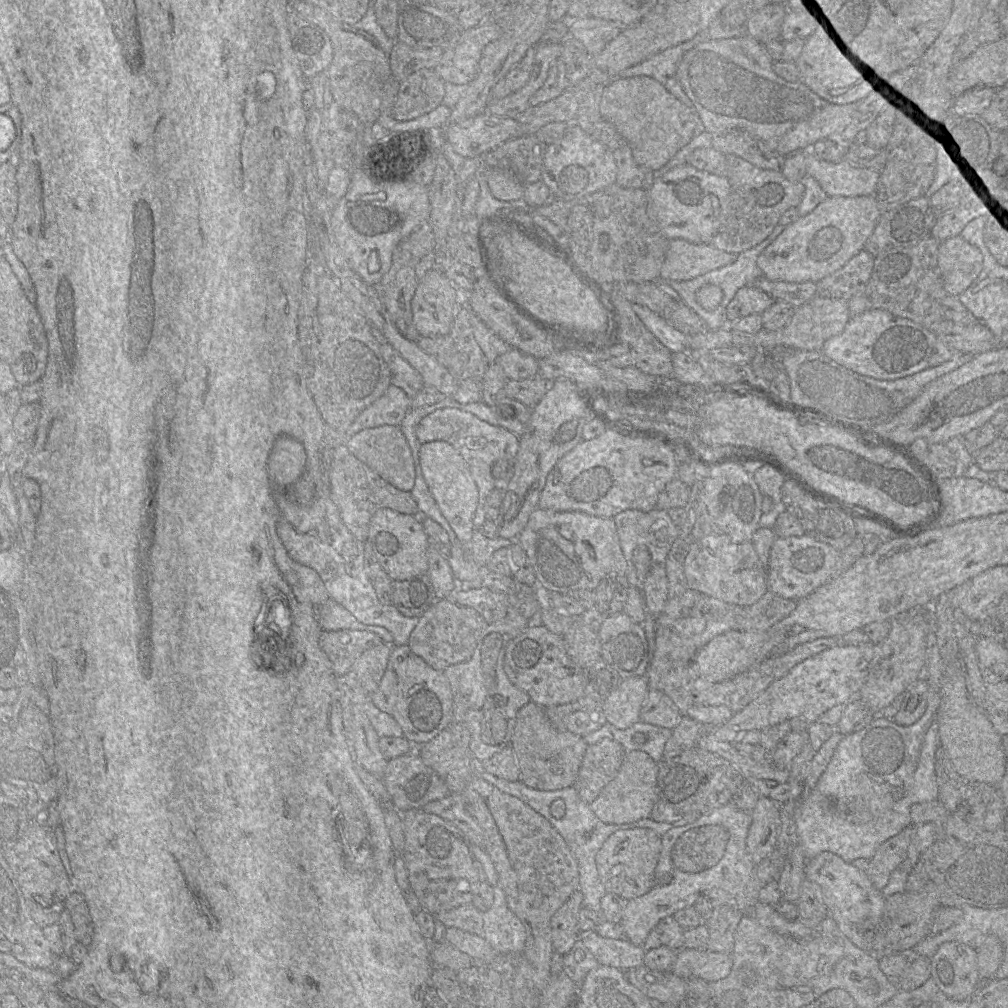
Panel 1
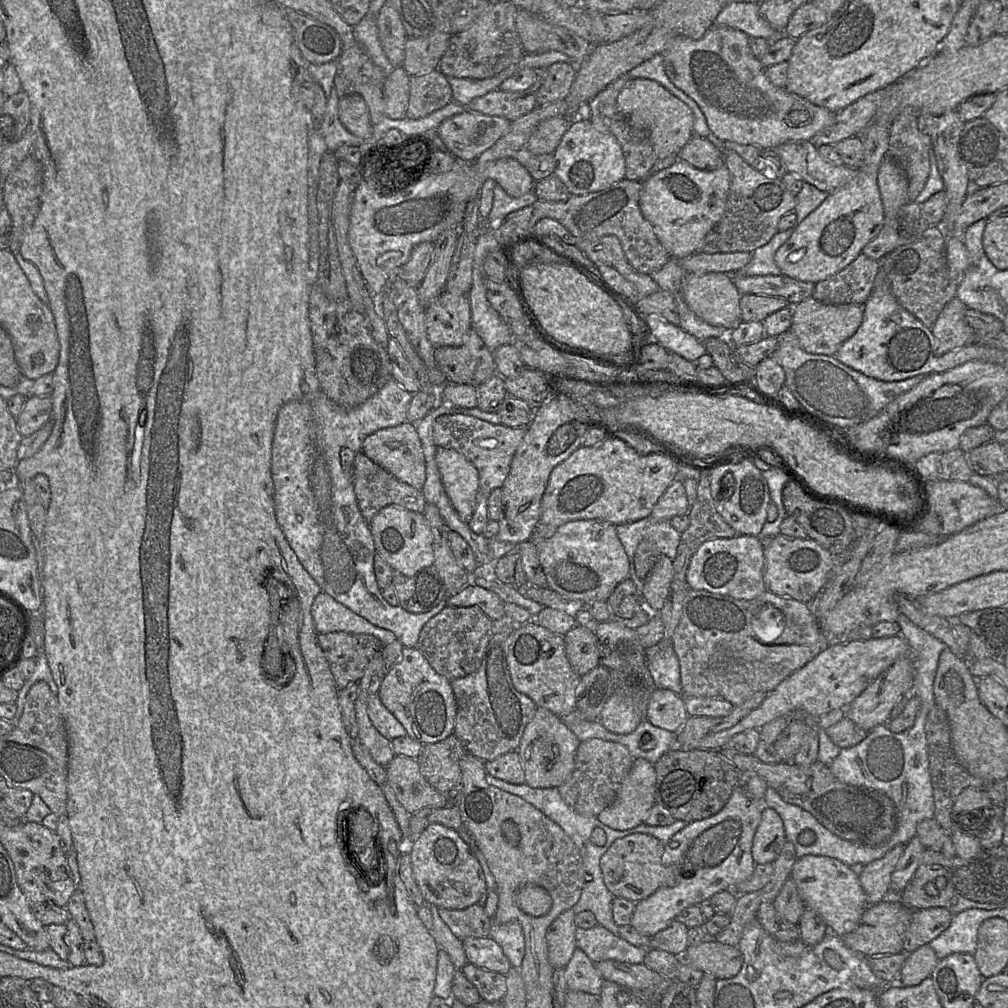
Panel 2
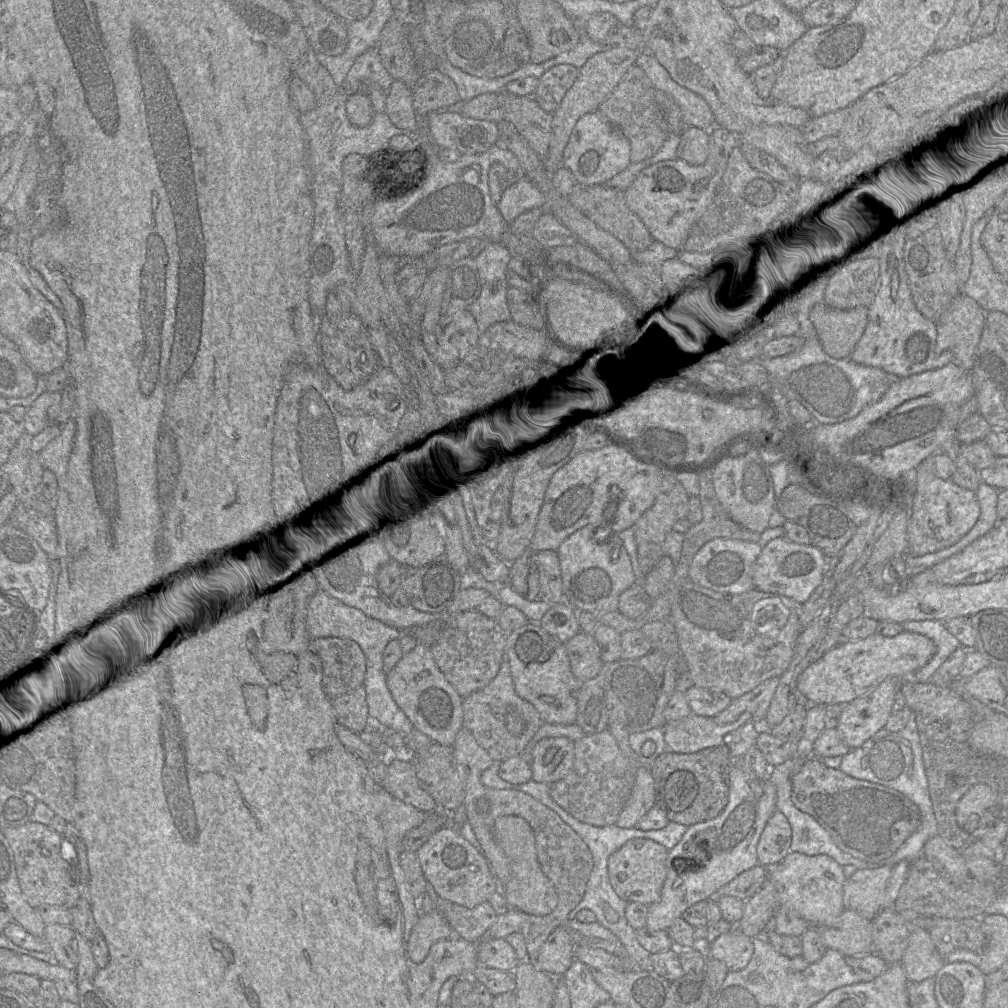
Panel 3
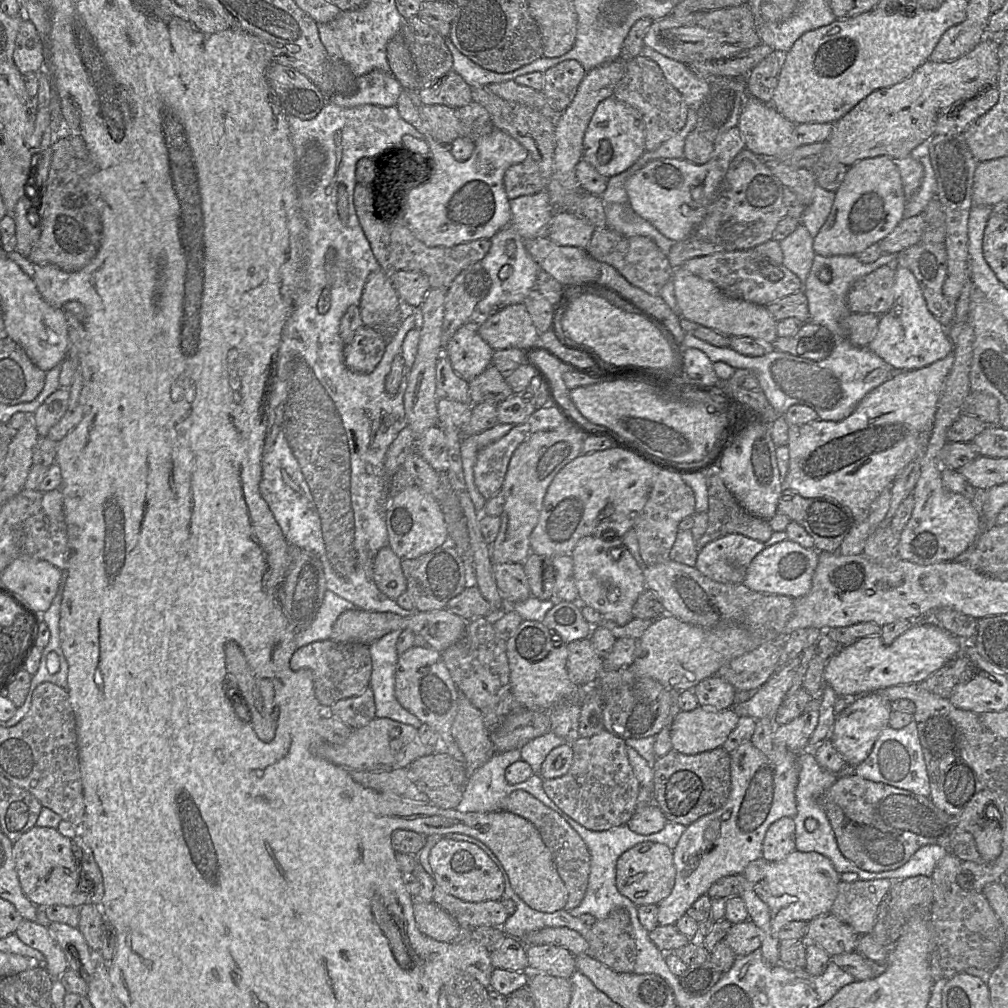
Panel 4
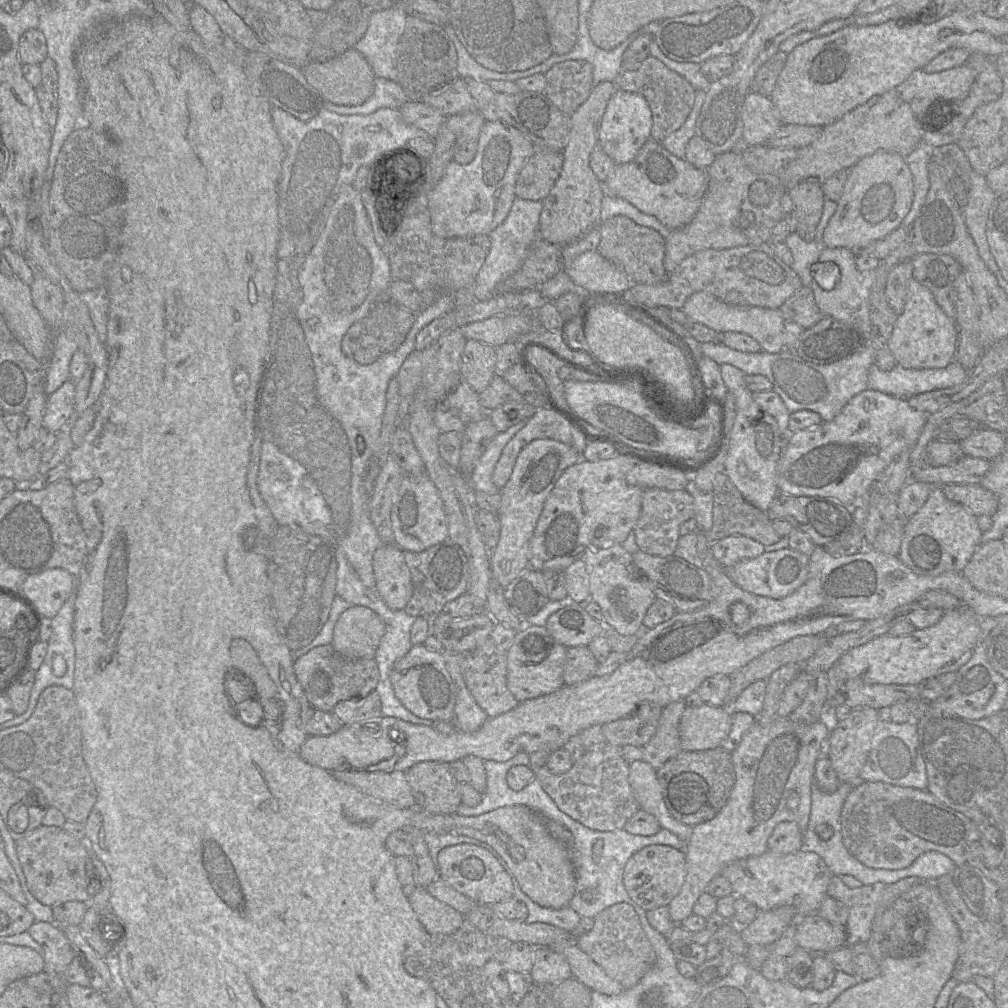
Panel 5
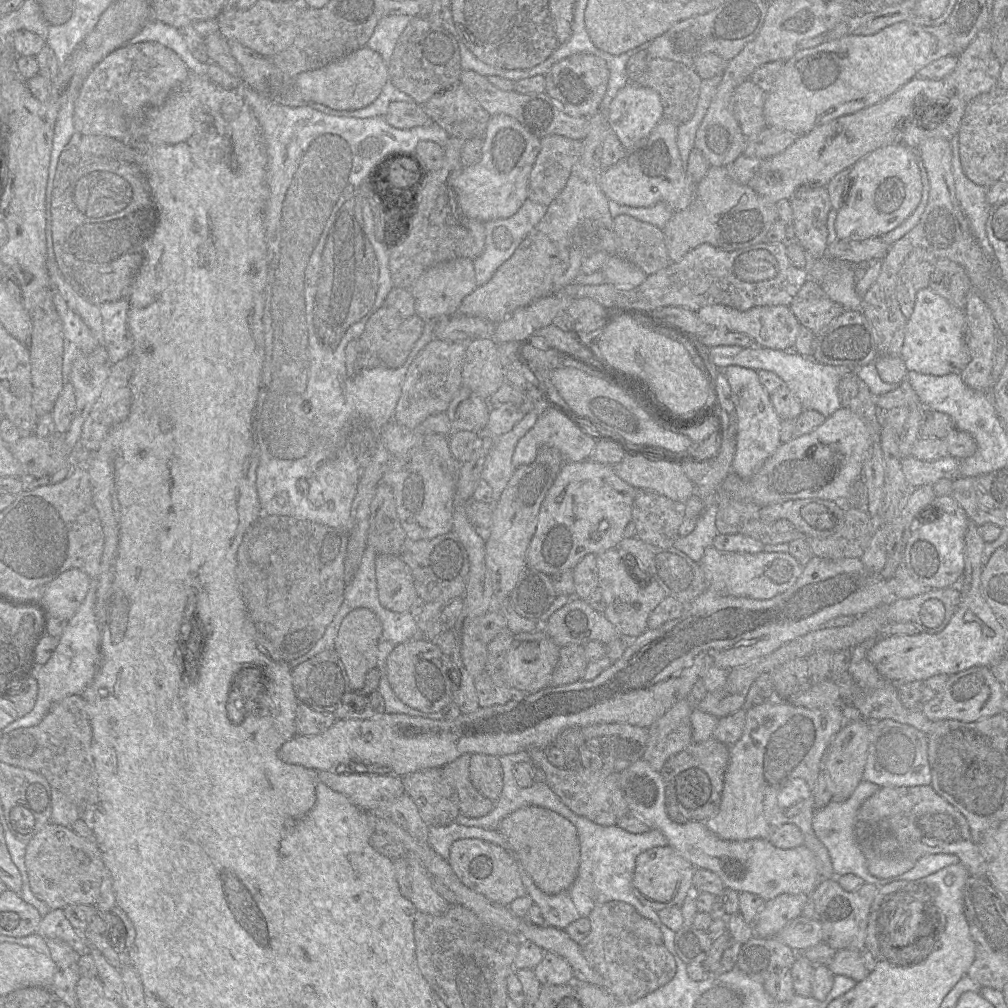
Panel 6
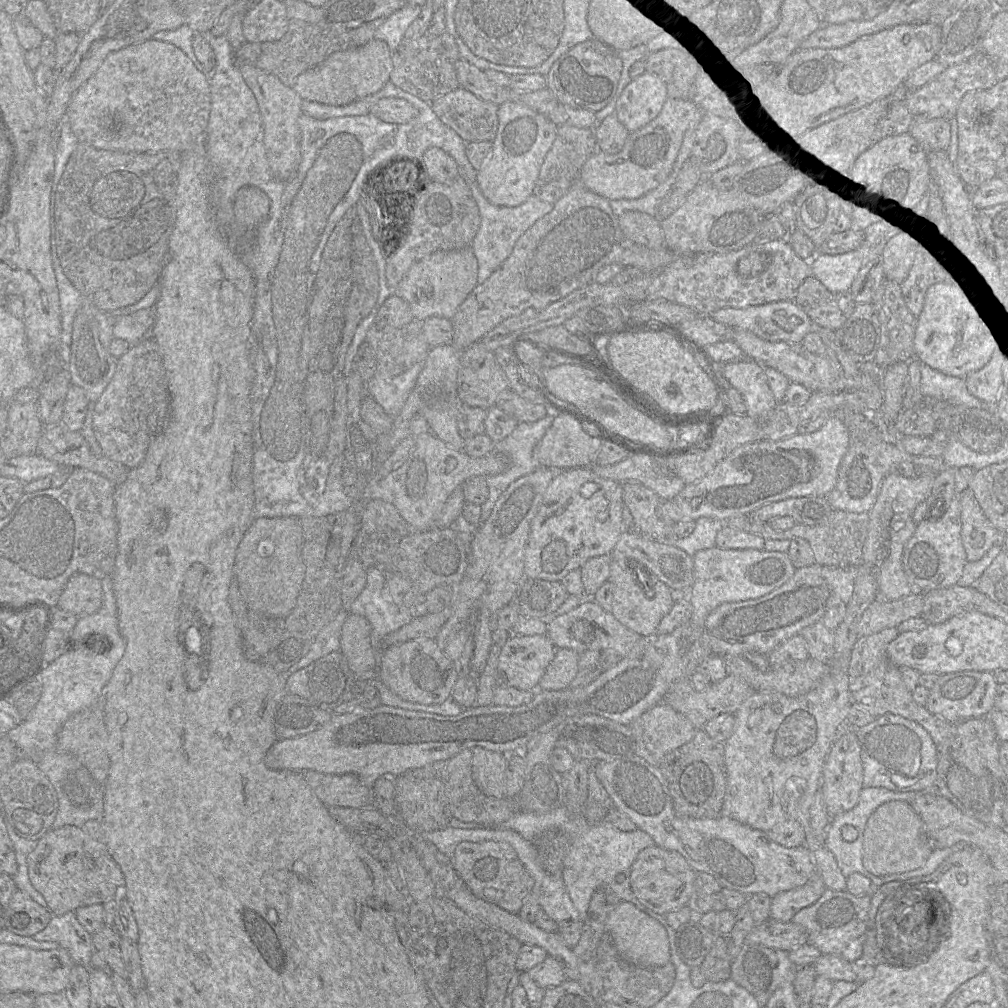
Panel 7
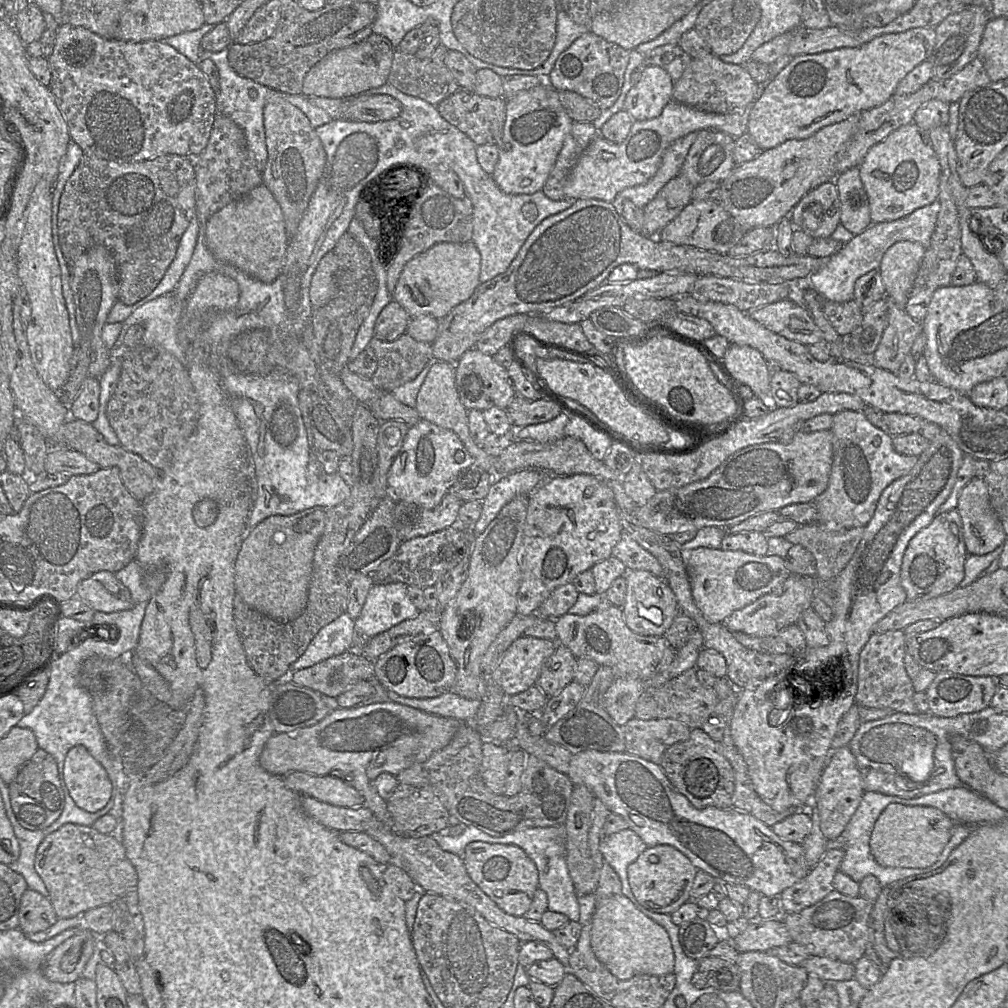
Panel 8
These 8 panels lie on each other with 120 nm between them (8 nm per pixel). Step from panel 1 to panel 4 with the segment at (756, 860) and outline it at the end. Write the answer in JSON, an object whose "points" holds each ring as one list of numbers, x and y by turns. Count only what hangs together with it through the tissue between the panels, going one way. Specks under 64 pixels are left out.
{"points":[[783,817,768,828,763,844,762,858,778,862,795,850,795,823,791,817]]}

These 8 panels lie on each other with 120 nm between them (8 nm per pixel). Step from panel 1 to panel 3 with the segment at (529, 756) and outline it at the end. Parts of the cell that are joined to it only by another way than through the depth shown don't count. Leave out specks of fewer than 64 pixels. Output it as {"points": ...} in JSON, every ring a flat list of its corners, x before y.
{"points":[[566,737,540,740,533,748,530,767,532,780,553,784,564,778,574,762,574,742]]}

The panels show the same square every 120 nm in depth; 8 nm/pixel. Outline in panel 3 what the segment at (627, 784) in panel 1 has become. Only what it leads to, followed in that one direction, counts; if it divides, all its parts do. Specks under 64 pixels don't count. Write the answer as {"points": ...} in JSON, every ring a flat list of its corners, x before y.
{"points":[[638,765,632,792,615,825,620,828,636,827,654,805,655,788,650,767]]}

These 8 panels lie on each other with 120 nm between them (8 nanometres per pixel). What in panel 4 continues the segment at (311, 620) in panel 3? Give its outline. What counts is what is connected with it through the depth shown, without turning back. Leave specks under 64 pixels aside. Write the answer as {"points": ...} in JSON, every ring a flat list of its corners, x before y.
{"points":[[326,590,322,604,312,623,306,629,296,632,297,649,315,641,330,639,332,627,338,616,353,609,358,608,335,593]]}

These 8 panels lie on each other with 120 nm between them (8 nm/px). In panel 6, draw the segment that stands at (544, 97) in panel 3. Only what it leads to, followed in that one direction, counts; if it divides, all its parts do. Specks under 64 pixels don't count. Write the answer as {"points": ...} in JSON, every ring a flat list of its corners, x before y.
{"points":[[578,53,553,64,545,74,545,79,545,92,566,114,573,117,590,117,600,110,608,85,609,69,602,58,591,53]]}

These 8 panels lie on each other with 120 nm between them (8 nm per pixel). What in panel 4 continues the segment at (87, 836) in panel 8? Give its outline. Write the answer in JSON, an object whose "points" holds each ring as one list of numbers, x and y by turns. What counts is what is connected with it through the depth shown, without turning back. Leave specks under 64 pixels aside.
{"points":[[34,826,13,842,13,858,21,889,27,899,37,907,64,905,80,908,90,902,92,882,84,879,72,852,72,840,61,835,57,829]]}

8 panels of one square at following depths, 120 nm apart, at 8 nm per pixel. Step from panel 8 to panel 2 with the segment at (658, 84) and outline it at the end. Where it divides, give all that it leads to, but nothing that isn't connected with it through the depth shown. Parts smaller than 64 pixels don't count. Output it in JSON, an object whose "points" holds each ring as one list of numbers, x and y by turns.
{"points":[[586,117,572,119,553,153,556,167,553,172,571,195,586,195,606,189,625,178,625,158,617,139,599,131]]}

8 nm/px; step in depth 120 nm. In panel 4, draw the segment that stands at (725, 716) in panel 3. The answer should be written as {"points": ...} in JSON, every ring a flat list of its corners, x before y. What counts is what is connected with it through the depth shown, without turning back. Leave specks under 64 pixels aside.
{"points":[[800,655,785,666,777,669,765,684,757,689,752,698,733,705,734,712,739,716,749,716,754,720,762,718,773,720,778,708,785,699,786,692,793,683,799,665]]}

